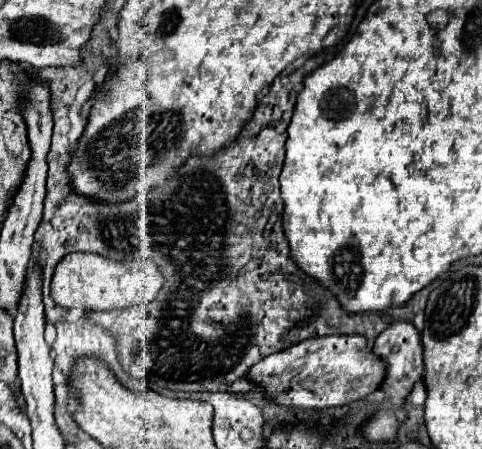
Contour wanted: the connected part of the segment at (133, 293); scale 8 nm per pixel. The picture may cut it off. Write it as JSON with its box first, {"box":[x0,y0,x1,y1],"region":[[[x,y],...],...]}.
{"box":[51,254,163,310],"region":[[[67,254],[55,266],[51,278],[51,298],[61,308],[83,308],[83,310],[113,310],[127,308],[133,304],[149,304],[155,300],[163,286],[163,276],[151,260],[137,262],[115,262],[99,254]]]}

